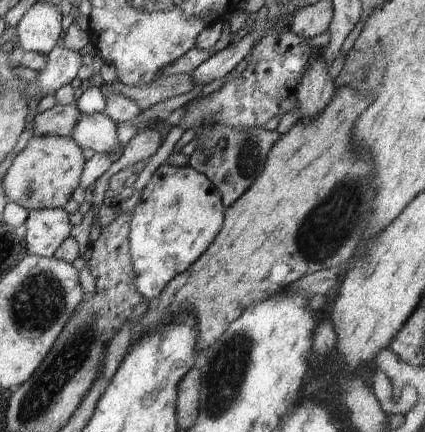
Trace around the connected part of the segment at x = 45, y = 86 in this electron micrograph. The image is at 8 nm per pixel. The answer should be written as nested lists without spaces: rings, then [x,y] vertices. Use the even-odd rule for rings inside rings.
[[[57,46],[47,54],[46,66],[42,72],[39,72],[37,79],[23,83],[25,96],[28,100],[36,96],[44,98],[49,94],[55,94],[61,87],[71,84],[83,66],[82,57],[79,52]]]

